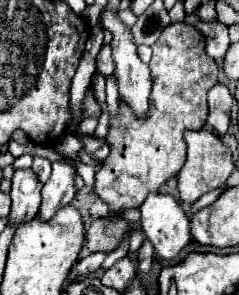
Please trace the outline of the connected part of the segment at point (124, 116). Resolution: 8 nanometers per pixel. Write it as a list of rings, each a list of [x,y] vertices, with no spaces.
[[[171,23],[163,29],[161,37],[153,43],[153,57],[149,61],[153,93],[149,97],[149,111],[143,119],[137,119],[123,103],[117,121],[111,125],[107,143],[111,145],[109,157],[97,169],[95,191],[111,207],[111,213],[121,209],[139,207],[149,193],[155,193],[169,177],[175,177],[185,163],[185,141],[183,133],[187,129],[201,129],[207,121],[207,93],[217,83],[219,67],[205,51],[207,39],[189,23]]]

